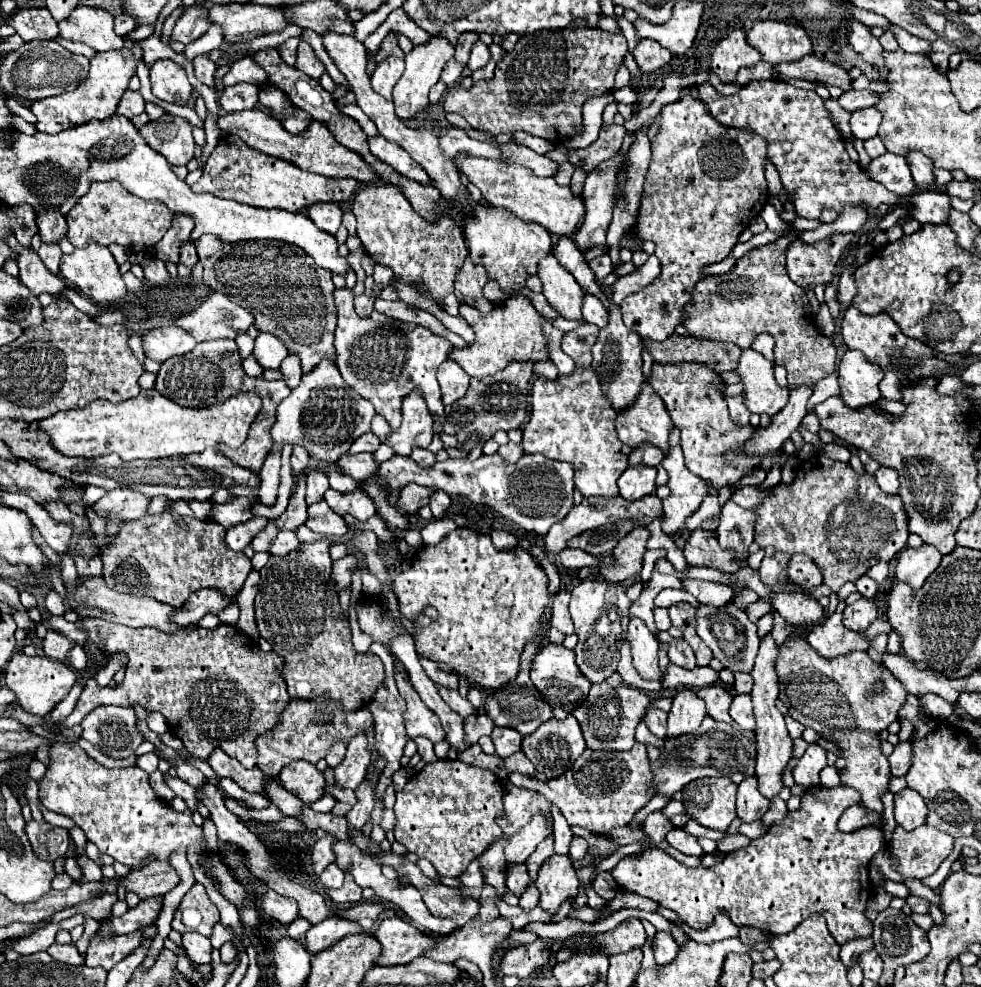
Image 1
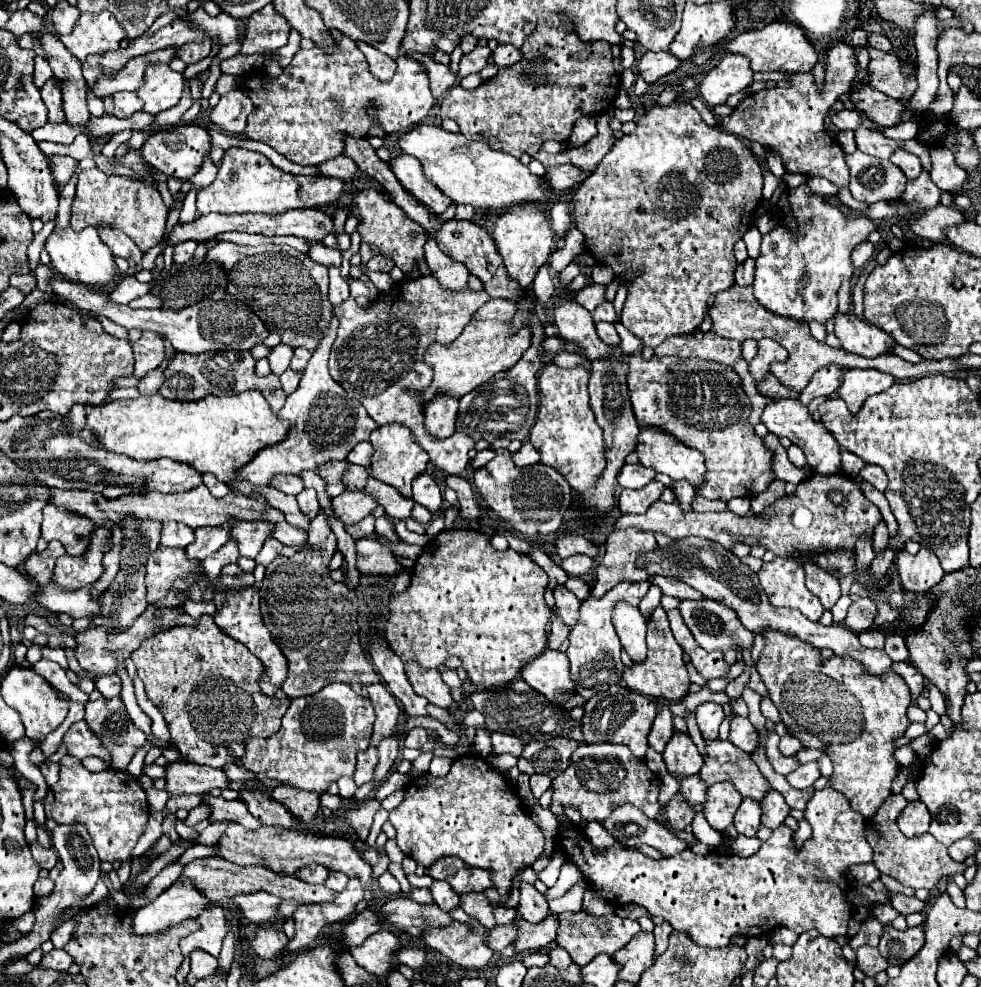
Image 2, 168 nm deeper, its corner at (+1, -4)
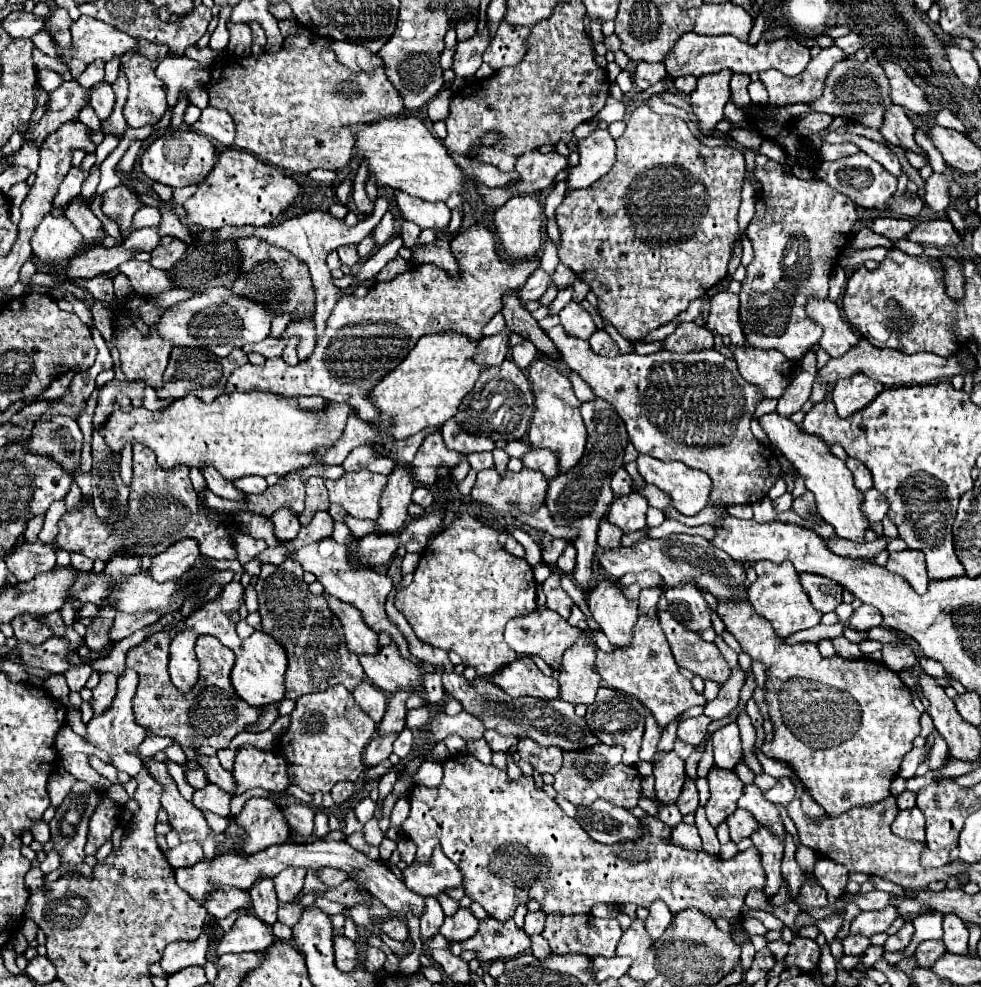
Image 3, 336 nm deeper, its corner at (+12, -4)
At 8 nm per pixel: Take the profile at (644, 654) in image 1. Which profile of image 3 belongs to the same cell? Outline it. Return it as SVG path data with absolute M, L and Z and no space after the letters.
M603 580L589 592L589 610L613 648L627 646L627 642L631 642L631 630L637 618L637 602L627 600L613 582Z

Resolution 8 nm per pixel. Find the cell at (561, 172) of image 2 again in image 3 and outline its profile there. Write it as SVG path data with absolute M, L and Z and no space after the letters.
M595 130L589 138L578 140L579 164L567 168L567 188L589 188L607 174L615 162L615 140L607 130Z

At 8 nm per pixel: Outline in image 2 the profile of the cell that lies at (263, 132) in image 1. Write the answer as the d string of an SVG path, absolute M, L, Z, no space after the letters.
M342 156L342 158L334 158L330 162L324 162L322 166L318 166L322 176L330 176L330 178L340 178L340 180L352 180L358 174L358 168L354 164L352 158Z

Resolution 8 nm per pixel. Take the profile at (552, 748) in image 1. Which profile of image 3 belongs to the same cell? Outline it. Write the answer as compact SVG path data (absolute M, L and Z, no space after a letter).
M525 738L525 740L519 740L517 752L525 762L529 762L541 774L545 774L545 772L555 774L561 768L563 750L559 750L557 746L547 746L545 748L545 746L535 744L531 738Z

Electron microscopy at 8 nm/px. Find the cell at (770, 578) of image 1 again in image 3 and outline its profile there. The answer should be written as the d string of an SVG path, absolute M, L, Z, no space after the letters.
M763 560L753 564L753 568L757 572L757 580L749 586L749 602L755 608L755 612L759 612L773 624L779 636L787 638L799 630L807 630L819 624L821 612L813 608L809 596L801 588L797 570L791 564L771 564Z

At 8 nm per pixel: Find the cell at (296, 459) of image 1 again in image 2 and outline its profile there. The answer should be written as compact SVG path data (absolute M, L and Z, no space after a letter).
M276 476L274 478L274 488L280 490L280 492L296 496L298 492L302 492L304 486L302 486L302 480L298 476Z

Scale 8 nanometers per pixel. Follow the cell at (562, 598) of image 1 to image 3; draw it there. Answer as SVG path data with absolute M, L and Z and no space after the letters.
M551 574L545 582L543 582L543 592L547 596L547 608L555 610L557 614L561 614L563 618L569 618L571 614L571 606L573 600L565 594L565 590L559 584L559 574Z

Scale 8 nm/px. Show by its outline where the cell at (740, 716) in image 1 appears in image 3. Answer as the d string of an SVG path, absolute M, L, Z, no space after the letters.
M735 722L719 728L713 734L713 750L715 750L715 766L733 770L741 762L741 738Z

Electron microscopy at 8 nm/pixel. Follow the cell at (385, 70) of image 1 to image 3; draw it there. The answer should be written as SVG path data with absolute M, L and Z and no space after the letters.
M333 42L331 50L337 54L337 60L353 72L371 72L383 66L383 60L363 46L355 46L349 42Z

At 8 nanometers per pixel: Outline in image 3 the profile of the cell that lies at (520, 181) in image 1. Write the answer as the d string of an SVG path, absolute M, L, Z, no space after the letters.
M415 116L385 118L375 124L355 126L355 156L367 158L369 172L375 174L377 184L405 190L411 196L429 200L429 202L447 202L449 196L461 194L467 178L457 166L449 150L435 138L427 126Z

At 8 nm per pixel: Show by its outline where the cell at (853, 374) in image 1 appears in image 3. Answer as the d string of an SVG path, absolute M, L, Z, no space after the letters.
M855 374L853 378L839 380L833 386L831 398L837 408L837 414L847 418L853 412L861 410L863 406L867 406L883 388L885 388L883 384L867 378L865 374Z

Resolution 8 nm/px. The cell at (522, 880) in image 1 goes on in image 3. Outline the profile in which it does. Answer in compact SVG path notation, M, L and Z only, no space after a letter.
M529 912L525 916L525 924L523 924L523 930L533 936L533 934L541 934L543 932L543 924L545 924L545 912Z

